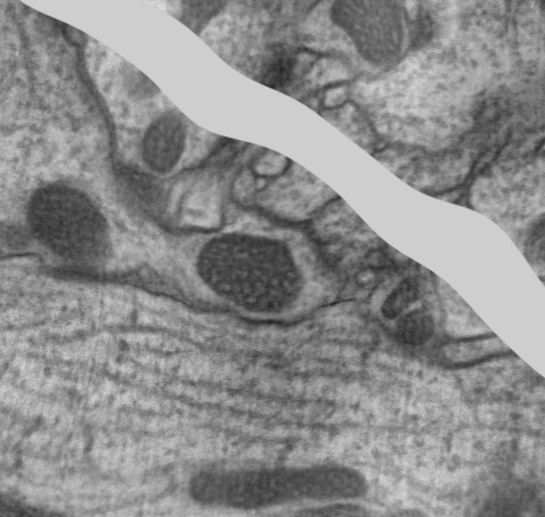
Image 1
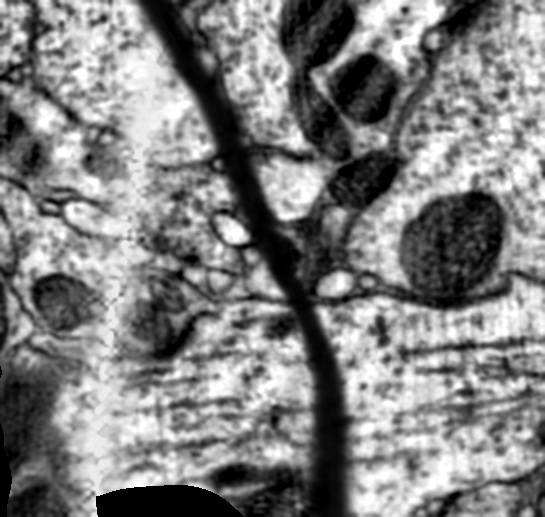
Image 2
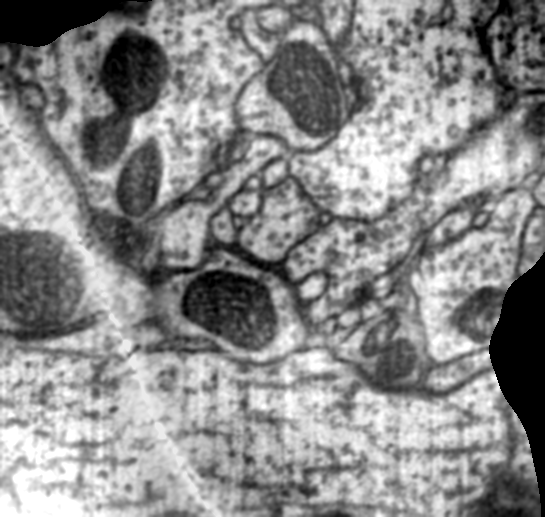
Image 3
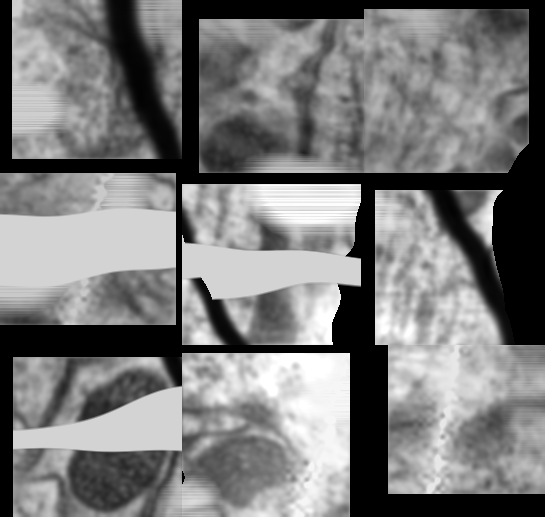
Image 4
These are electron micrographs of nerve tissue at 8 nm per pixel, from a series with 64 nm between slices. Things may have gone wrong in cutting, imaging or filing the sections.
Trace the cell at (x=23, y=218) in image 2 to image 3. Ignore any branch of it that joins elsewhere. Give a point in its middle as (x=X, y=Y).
(x=466, y=289)

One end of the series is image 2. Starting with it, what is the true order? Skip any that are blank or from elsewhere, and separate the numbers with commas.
2, 3, 1, 4

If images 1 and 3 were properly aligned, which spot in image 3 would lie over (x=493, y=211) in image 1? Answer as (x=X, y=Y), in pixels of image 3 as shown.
(x=433, y=290)

